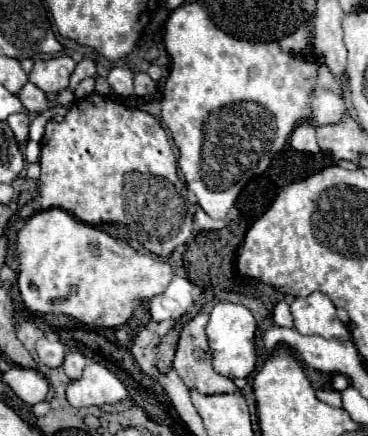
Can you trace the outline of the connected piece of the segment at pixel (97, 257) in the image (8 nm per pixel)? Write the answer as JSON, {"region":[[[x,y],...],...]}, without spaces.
{"region":[[[46,209],[34,213],[18,231],[18,291],[28,311],[32,313],[64,313],[90,327],[120,327],[124,325],[140,301],[152,299],[170,285],[174,271],[168,261],[138,253],[126,241],[114,239],[102,229],[78,221],[64,209]]]}

